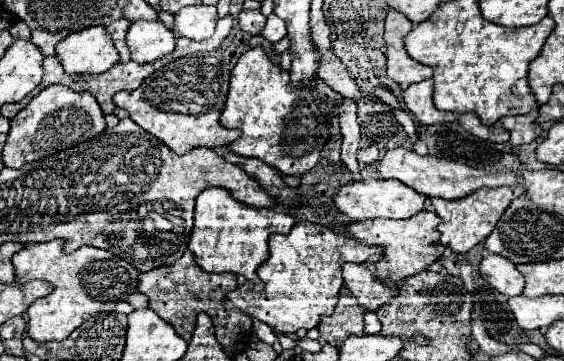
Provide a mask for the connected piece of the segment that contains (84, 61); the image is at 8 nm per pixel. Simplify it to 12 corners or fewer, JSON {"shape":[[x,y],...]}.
{"shape":[[102,25],[56,45],[68,75],[98,75],[120,61]]}

